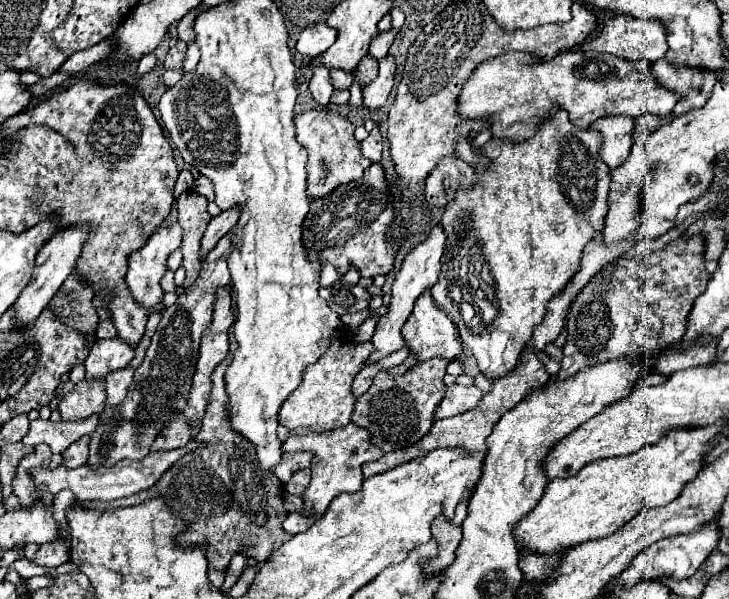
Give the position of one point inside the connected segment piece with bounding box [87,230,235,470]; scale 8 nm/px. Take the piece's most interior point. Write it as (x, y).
(127, 430)

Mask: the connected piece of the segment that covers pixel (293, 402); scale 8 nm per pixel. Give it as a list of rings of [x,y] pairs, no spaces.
[[[333,342],[329,352],[321,356],[315,364],[311,364],[305,370],[305,376],[297,390],[289,394],[285,404],[279,412],[279,422],[285,424],[289,430],[297,426],[307,426],[313,432],[325,432],[335,430],[351,422],[351,412],[355,404],[355,396],[351,394],[351,382],[361,370],[363,360],[367,360],[369,352],[373,352],[373,346],[369,342],[365,344],[353,344],[353,342]]]

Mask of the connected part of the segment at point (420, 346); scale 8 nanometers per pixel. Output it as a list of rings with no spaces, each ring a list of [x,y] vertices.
[[[429,290],[417,298],[415,308],[403,326],[403,336],[419,360],[429,360],[433,356],[455,360],[461,356],[461,342],[457,340],[455,324],[433,304]]]

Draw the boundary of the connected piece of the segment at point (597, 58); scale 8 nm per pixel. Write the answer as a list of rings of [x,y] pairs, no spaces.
[[[565,50],[559,52],[551,60],[535,58],[527,52],[503,52],[501,56],[489,58],[481,62],[475,72],[463,84],[457,96],[457,114],[469,120],[487,120],[491,126],[491,134],[495,140],[511,140],[523,142],[537,134],[537,128],[553,116],[557,110],[569,112],[569,118],[579,128],[589,128],[595,120],[603,116],[631,116],[637,118],[641,114],[657,114],[667,116],[673,112],[677,98],[661,88],[653,78],[651,64],[647,60],[629,62],[617,58],[613,54],[599,54],[599,52],[579,52],[579,50]]]

